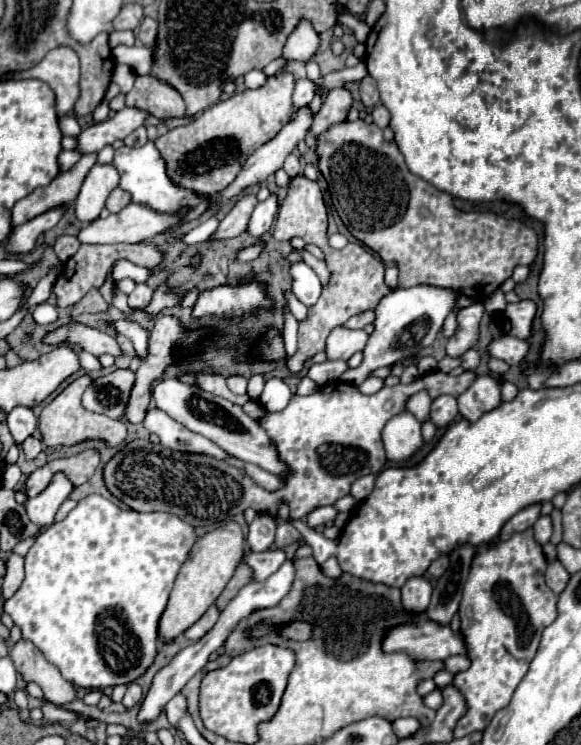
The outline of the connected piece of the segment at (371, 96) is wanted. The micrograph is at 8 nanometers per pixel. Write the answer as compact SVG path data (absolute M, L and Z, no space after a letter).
M365 77L361 81L361 87L359 87L359 95L361 95L361 101L365 107L375 107L379 103L379 91L377 91L377 85L371 77Z

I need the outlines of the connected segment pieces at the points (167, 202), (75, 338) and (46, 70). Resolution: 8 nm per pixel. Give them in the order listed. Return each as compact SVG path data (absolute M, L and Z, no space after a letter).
M149 141L143 147L125 147L123 145L123 147L115 149L113 165L117 167L117 171L121 175L119 187L129 191L135 203L145 203L145 205L151 205L157 211L167 211L167 213L177 211L179 205L197 205L199 203L199 197L195 195L195 191L181 189L181 187L175 187L171 183L171 179L165 173L165 161L157 153L153 141Z
M67 323L61 327L55 327L53 331L49 331L43 337L45 345L57 347L57 345L79 345L83 351L89 351L91 355L99 357L101 353L111 353L111 355L121 355L119 345L115 341L115 337L111 337L109 333L95 329L95 327L87 327L83 323Z
M71 47L51 49L45 59L33 69L13 73L11 79L41 79L57 95L57 115L63 117L73 111L79 97L77 87L77 53Z

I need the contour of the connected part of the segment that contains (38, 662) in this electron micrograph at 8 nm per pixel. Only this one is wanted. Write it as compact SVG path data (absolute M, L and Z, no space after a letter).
M21 639L17 645L13 645L11 659L25 681L35 681L43 689L47 701L67 705L77 699L77 687L65 681L57 667L47 663L41 651L31 641Z

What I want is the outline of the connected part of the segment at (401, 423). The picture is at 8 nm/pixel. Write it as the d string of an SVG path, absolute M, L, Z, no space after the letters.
M401 411L383 427L383 445L387 459L409 459L423 445L421 423L409 411Z

